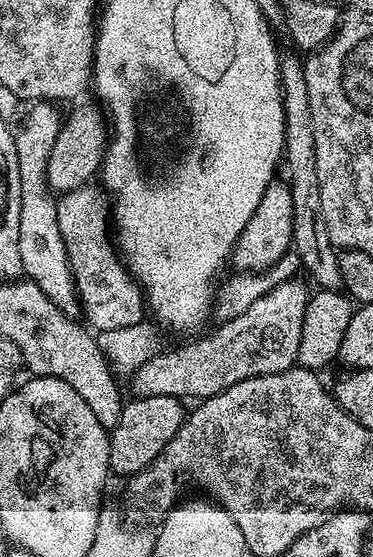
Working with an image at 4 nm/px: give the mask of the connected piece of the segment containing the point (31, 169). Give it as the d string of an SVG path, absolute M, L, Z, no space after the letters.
M56 141L46 147L42 163L29 163L20 169L20 259L23 274L43 289L44 295L66 315L79 314L80 300L75 289L74 274L67 259L67 249L59 227L57 198L47 181L48 160Z

